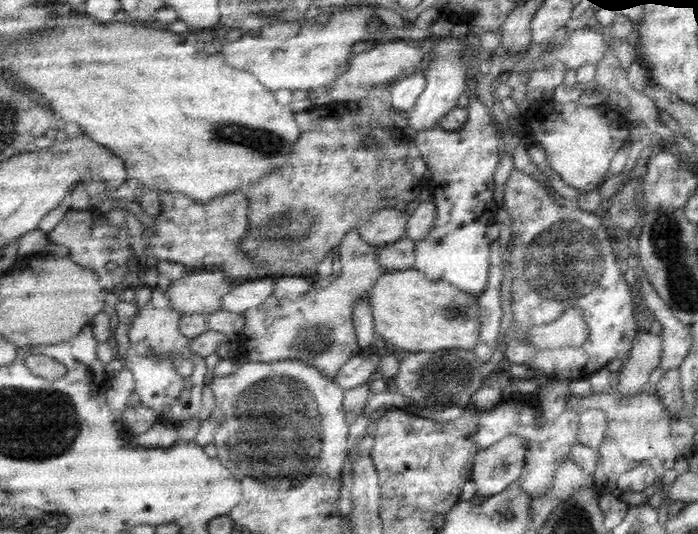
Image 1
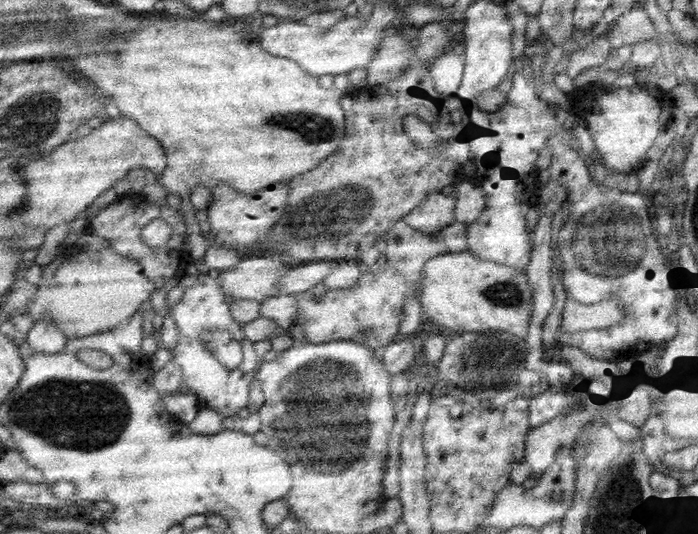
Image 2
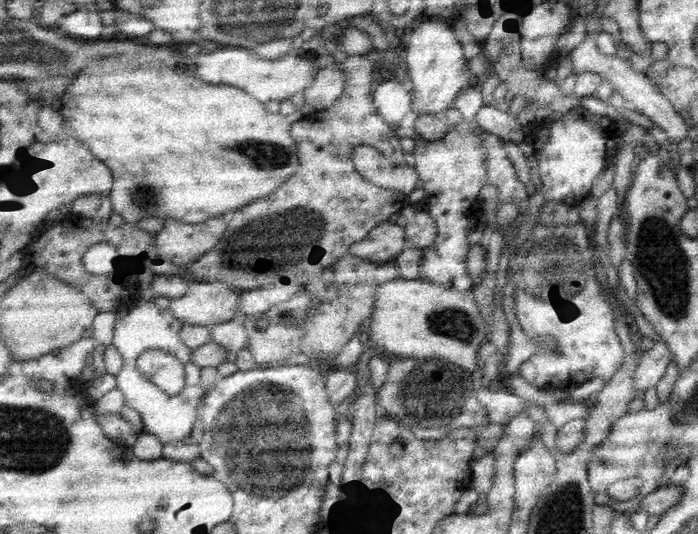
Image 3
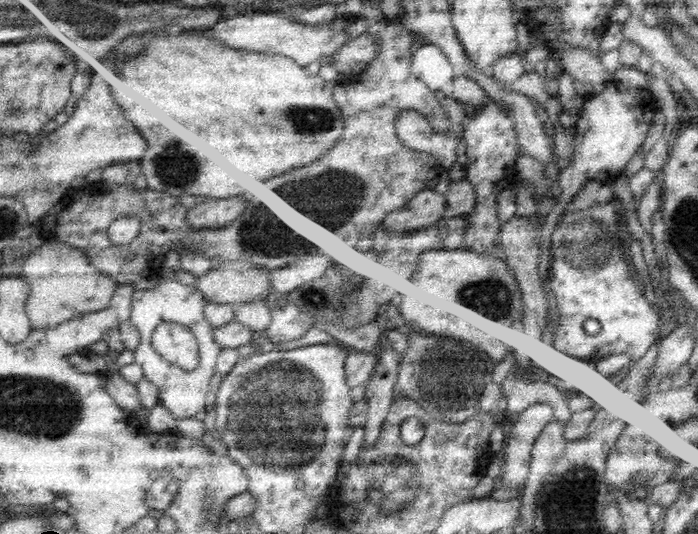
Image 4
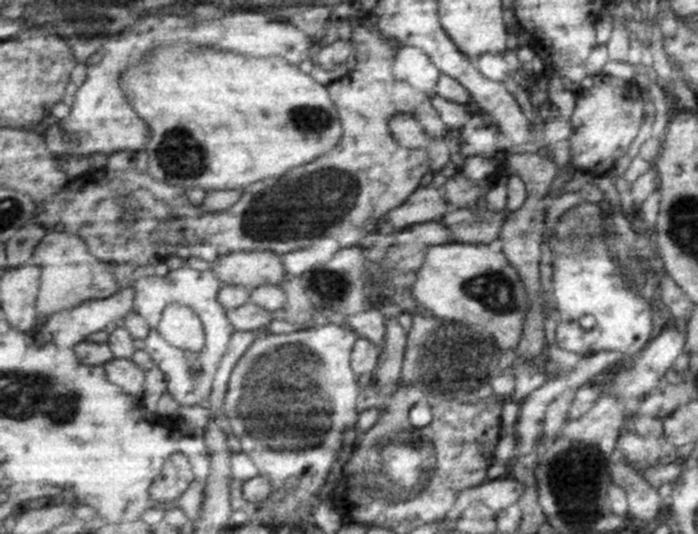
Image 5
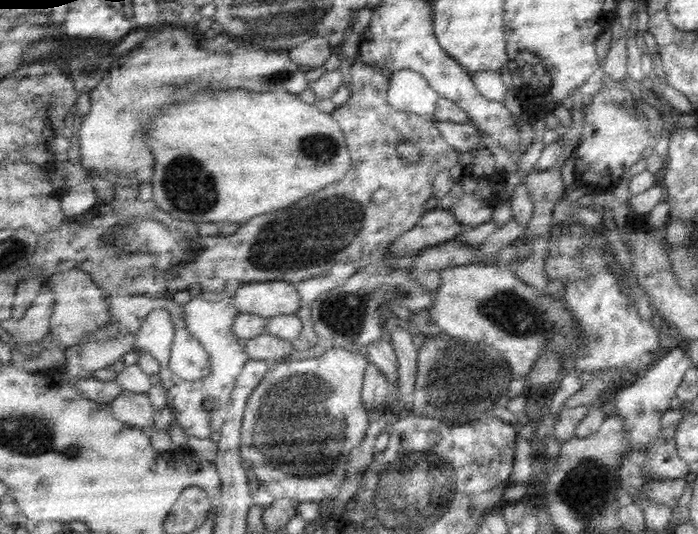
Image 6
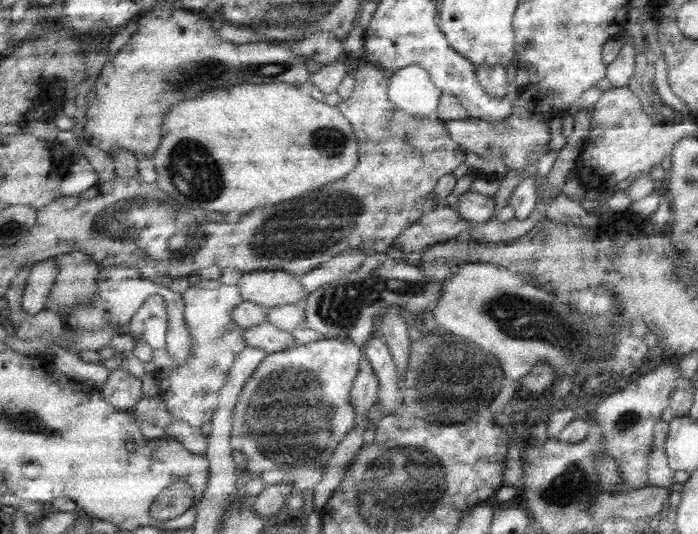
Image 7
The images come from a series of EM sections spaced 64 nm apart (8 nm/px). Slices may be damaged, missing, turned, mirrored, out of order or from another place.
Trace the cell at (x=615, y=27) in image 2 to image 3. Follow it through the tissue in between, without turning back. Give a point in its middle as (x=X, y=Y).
(x=641, y=96)

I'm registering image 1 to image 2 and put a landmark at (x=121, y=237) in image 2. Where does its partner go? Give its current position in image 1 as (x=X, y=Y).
(x=77, y=248)

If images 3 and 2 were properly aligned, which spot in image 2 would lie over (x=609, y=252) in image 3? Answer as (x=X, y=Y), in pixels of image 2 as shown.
(x=664, y=223)

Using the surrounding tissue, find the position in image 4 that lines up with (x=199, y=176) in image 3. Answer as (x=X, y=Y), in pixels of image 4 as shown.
(x=233, y=140)

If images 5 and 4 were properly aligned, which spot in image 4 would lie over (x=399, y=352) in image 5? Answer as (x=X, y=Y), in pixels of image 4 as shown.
(x=393, y=367)

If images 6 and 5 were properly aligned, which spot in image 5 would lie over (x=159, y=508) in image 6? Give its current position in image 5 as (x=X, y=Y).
(x=143, y=474)

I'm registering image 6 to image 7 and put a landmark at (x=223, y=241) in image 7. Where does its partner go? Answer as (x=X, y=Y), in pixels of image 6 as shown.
(x=224, y=253)

